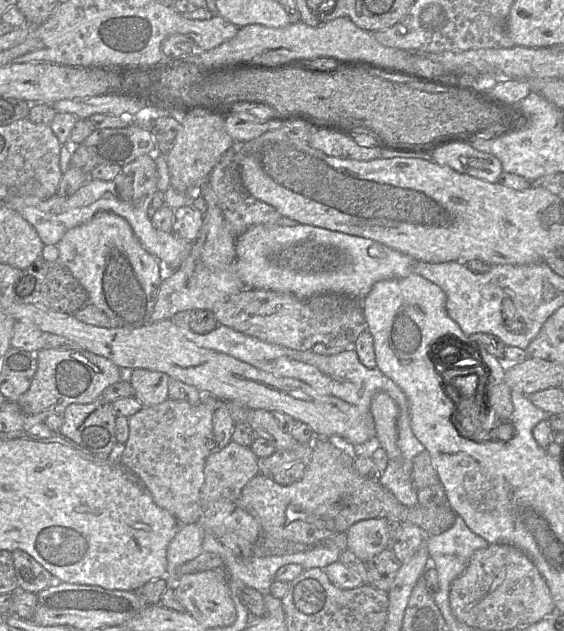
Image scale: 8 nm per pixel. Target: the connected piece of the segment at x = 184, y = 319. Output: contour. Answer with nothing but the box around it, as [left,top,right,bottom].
[171,311,425,461]

